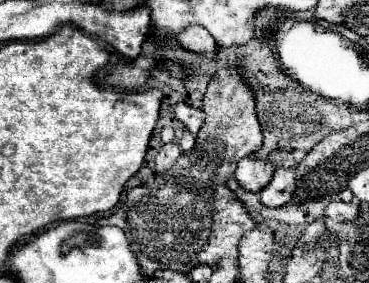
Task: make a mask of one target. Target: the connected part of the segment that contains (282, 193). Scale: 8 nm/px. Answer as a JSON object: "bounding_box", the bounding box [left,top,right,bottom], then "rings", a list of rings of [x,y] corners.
{"bounding_box":[261,167,295,207],"rings":[[[277,167],[271,183],[261,191],[261,203],[265,207],[281,207],[289,203],[289,195],[293,195],[293,187],[295,187],[293,169]]]}

